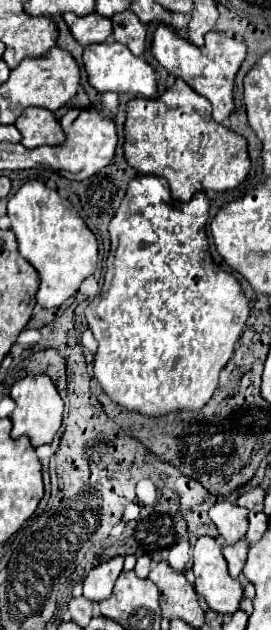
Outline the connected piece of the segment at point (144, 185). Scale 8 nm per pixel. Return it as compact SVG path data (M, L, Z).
M139 175L139 177L129 181L125 199L123 199L123 203L119 205L115 217L109 223L111 251L109 251L109 257L107 257L107 271L105 271L105 279L103 279L103 289L101 289L99 299L95 297L93 303L85 309L89 329L93 331L95 339L99 341L93 371L95 371L97 381L101 383L103 391L111 397L111 401L115 401L117 405L123 405L123 407L127 407L131 411L137 411L141 415L147 415L147 417L161 417L161 415L167 415L171 411L199 411L211 399L213 391L217 389L219 373L227 365L231 353L235 351L235 343L241 337L245 321L249 317L249 305L247 305L247 299L243 295L241 283L231 273L227 273L219 265L215 265L213 259L211 259L209 239L207 239L207 231L205 231L207 219L209 219L207 193L201 191L201 193L193 195L191 201L177 203L177 199L171 197L169 185L165 181L161 181L155 175Z

